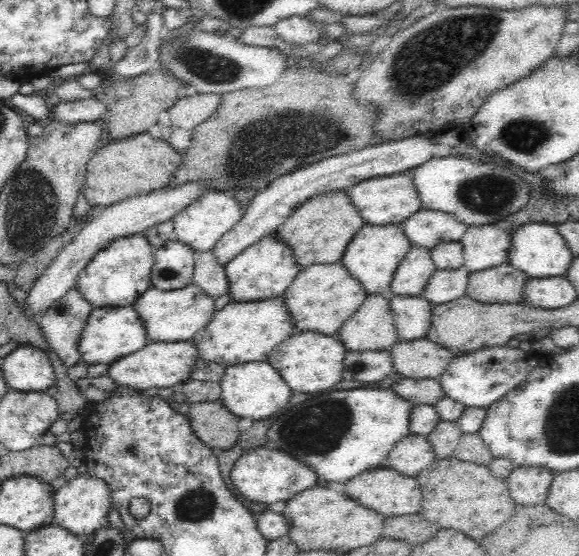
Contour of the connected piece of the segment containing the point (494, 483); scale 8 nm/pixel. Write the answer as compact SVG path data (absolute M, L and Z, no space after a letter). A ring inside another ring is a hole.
M454 456L435 458L415 479L422 493L420 514L440 528L460 530L474 540L484 538L486 534L496 530L502 522L510 518L514 510L507 479L494 476L488 466L467 463Z

